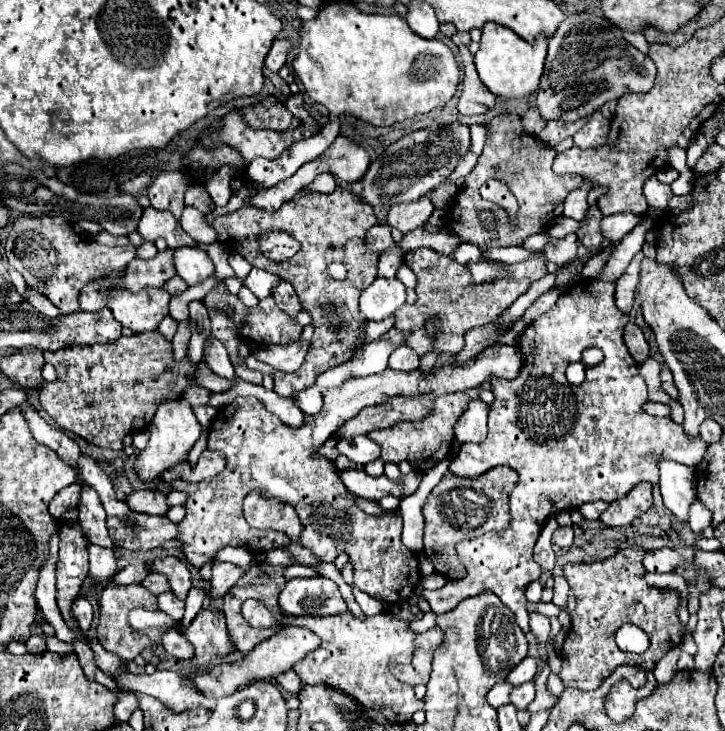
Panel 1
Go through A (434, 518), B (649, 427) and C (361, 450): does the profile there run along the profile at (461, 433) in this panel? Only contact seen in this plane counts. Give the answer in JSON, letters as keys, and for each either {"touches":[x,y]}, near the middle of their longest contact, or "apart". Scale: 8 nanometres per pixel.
{"A":"apart","B":{"touches":[486,434]},"C":"apart"}

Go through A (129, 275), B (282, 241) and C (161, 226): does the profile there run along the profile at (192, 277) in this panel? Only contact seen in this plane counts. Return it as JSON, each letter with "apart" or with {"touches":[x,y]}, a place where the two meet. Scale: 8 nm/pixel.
{"A":{"touches":[173,263]},"B":"apart","C":{"touches":[187,245]}}

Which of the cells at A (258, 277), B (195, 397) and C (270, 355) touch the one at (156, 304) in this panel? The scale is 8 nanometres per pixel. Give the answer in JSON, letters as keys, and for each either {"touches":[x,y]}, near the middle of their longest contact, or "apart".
{"A":"apart","B":"apart","C":"apart"}

